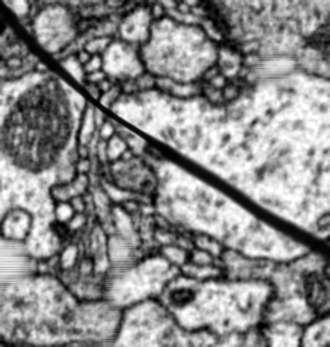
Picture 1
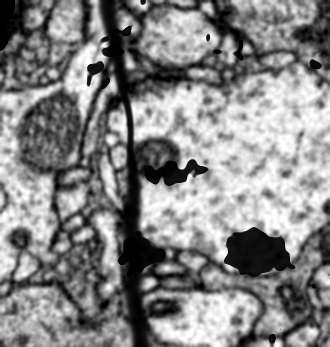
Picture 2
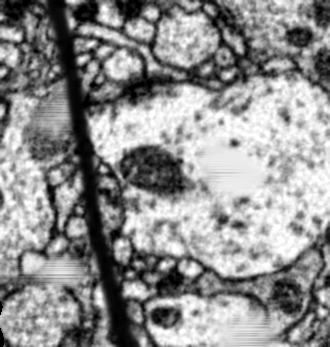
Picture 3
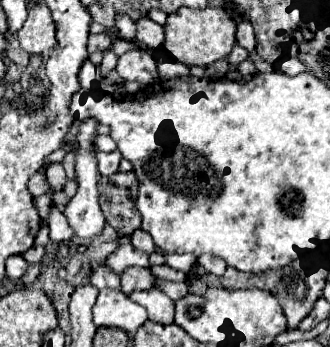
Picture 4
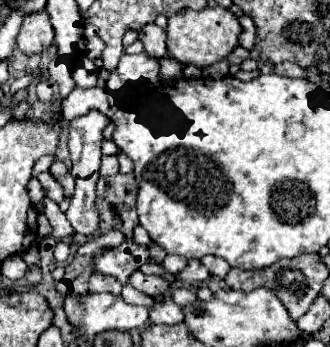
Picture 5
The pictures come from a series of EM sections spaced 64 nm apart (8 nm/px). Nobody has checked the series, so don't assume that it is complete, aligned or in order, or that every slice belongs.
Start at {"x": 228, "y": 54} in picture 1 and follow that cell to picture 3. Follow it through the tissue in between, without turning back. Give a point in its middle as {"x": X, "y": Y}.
{"x": 225, "y": 58}

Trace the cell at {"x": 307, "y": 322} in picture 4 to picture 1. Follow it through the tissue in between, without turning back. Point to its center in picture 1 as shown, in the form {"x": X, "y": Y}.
{"x": 323, "y": 333}

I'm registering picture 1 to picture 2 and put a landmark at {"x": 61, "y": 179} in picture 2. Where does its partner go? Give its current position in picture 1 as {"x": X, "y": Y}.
{"x": 54, "y": 168}

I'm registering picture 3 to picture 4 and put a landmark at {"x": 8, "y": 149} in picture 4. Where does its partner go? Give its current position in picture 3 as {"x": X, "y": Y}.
{"x": 22, "y": 145}

